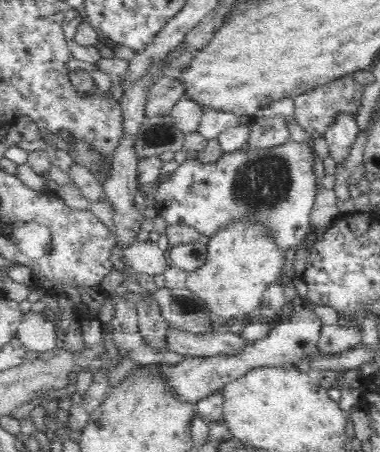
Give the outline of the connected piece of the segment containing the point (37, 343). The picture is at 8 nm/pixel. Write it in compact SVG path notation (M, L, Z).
M27 313L19 324L16 338L27 351L51 352L56 347L56 326L48 313Z

